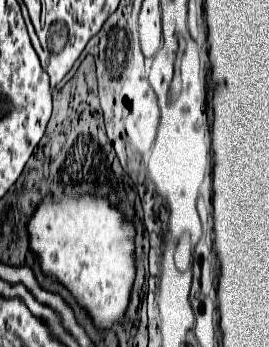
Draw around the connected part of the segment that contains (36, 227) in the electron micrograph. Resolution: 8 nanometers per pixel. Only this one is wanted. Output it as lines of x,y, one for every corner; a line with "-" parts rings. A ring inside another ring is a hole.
49,195
33,213
27,231
31,237
29,243
31,251
37,253
43,273
57,277
75,295
75,299
83,307
87,307
97,327
107,329
109,325
113,325
123,317
127,309
133,277
135,277
135,265
133,265
135,229
131,223
123,219
121,211
111,207
107,199
93,197
93,195
77,195
77,197
63,197
63,199

